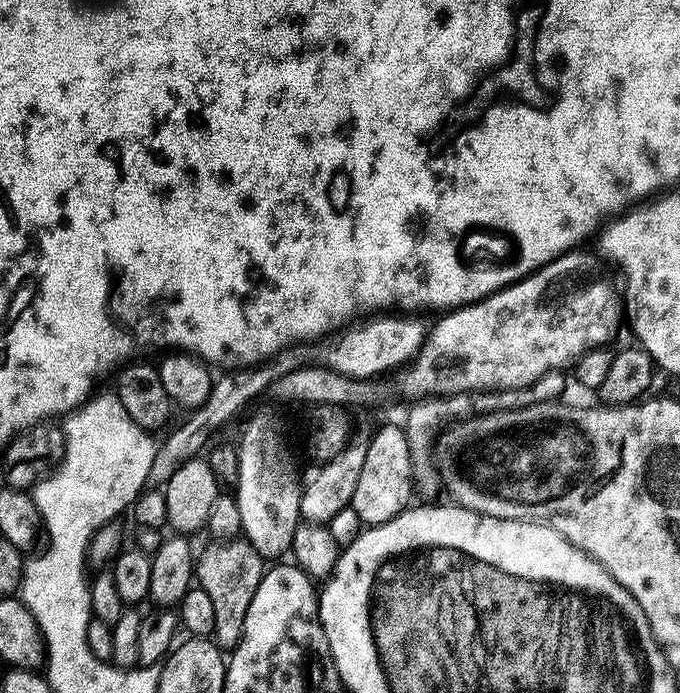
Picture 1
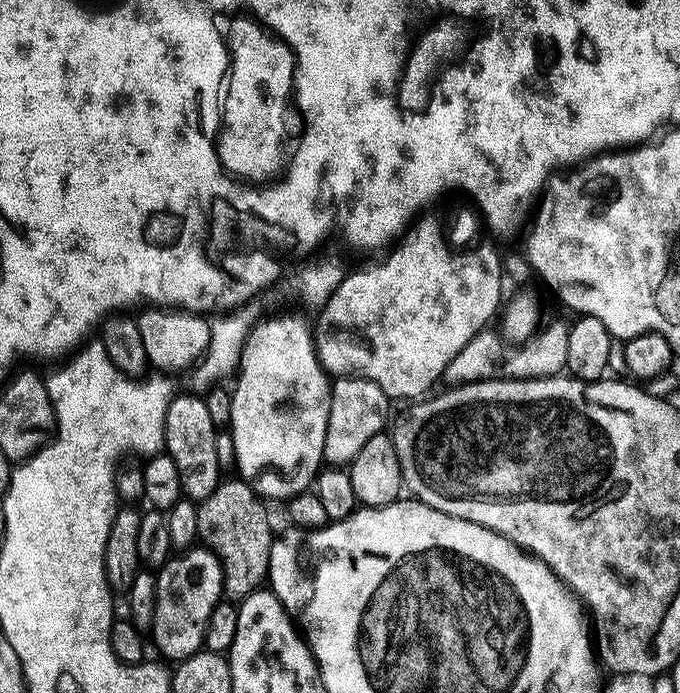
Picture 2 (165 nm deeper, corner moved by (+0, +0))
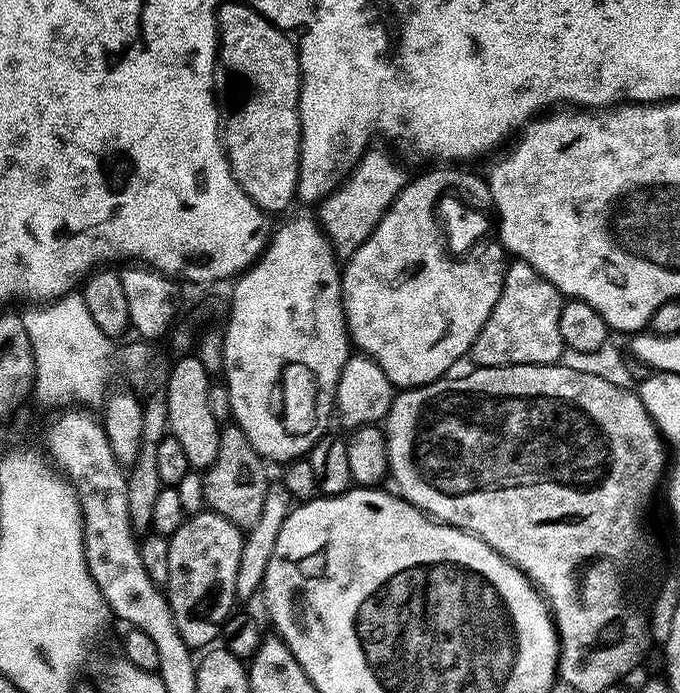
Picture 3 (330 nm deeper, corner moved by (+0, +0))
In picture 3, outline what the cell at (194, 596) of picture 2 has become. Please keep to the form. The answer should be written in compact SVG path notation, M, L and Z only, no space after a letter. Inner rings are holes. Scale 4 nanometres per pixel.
M203 510L196 515L189 515L185 519L182 526L178 526L178 530L173 536L168 537L168 545L170 546L170 574L168 581L162 585L170 602L170 610L174 614L174 626L178 626L178 634L182 638L182 642L190 650L207 649L209 646L215 645L221 639L222 629L225 620L233 615L234 607L232 603L237 603L238 597L236 595L236 583L238 582L238 558L242 558L242 546L244 545L245 533L234 522L230 522L230 518L222 518L222 514L213 512L211 510Z

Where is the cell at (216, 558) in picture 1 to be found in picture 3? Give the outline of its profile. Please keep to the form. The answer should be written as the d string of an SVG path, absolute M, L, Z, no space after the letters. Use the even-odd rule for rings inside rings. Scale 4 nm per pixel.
M228 422L221 427L218 458L203 473L204 503L209 509L222 518L230 518L240 529L247 530L258 522L262 515L262 502L266 502L266 490L270 477L266 469L266 461L259 456L250 444L250 438L235 422Z

